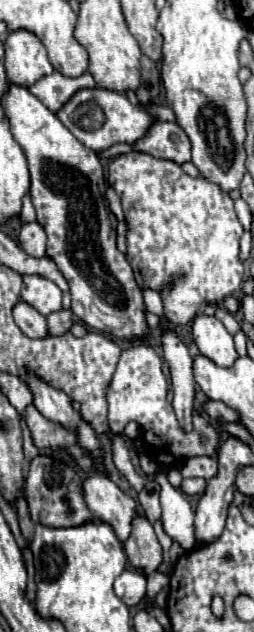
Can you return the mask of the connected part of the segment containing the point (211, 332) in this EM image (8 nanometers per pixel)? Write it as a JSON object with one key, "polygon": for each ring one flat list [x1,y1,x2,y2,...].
{"polygon":[[202,314,194,318,192,334,194,334,194,342,200,354,210,358,216,366,230,368,236,362,238,354,234,348,232,334,224,328,224,324,216,316]]}

